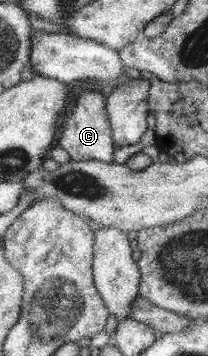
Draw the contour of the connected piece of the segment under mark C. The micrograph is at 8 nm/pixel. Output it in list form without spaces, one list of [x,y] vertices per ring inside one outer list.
[[[89,88],[81,96],[77,96],[64,120],[59,146],[66,150],[75,161],[99,160],[113,163],[115,161],[114,130],[111,127],[110,114],[107,107],[107,90]]]

